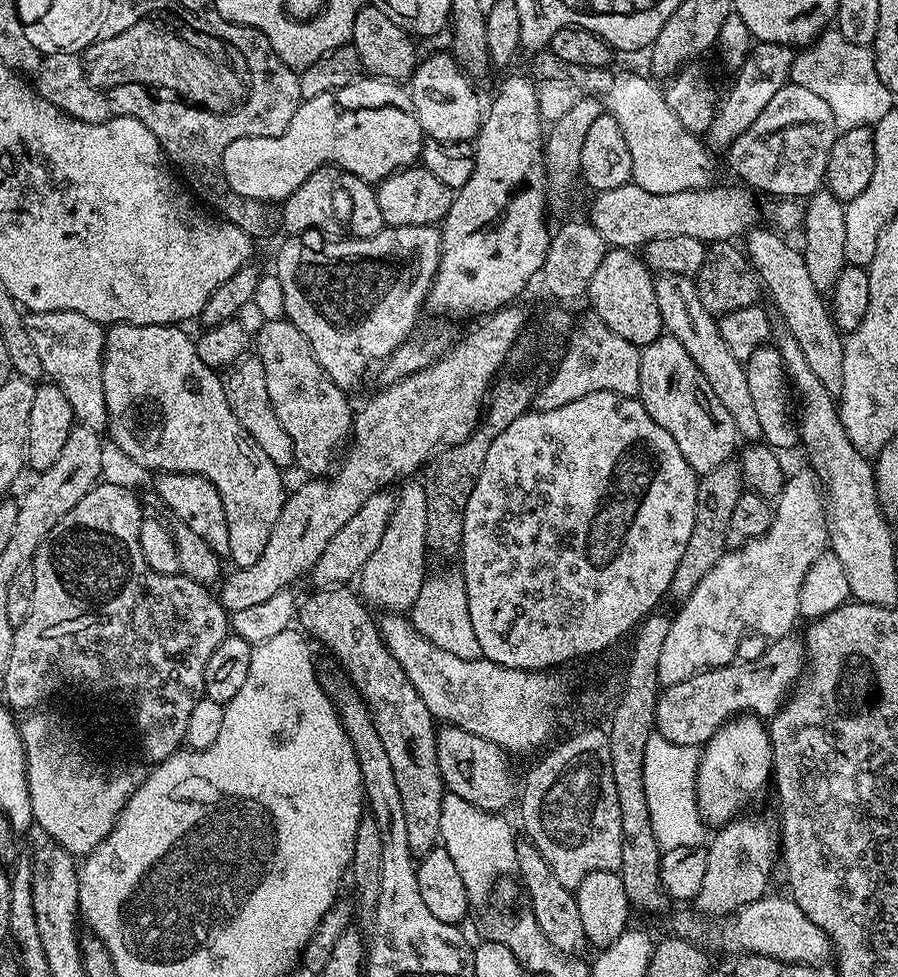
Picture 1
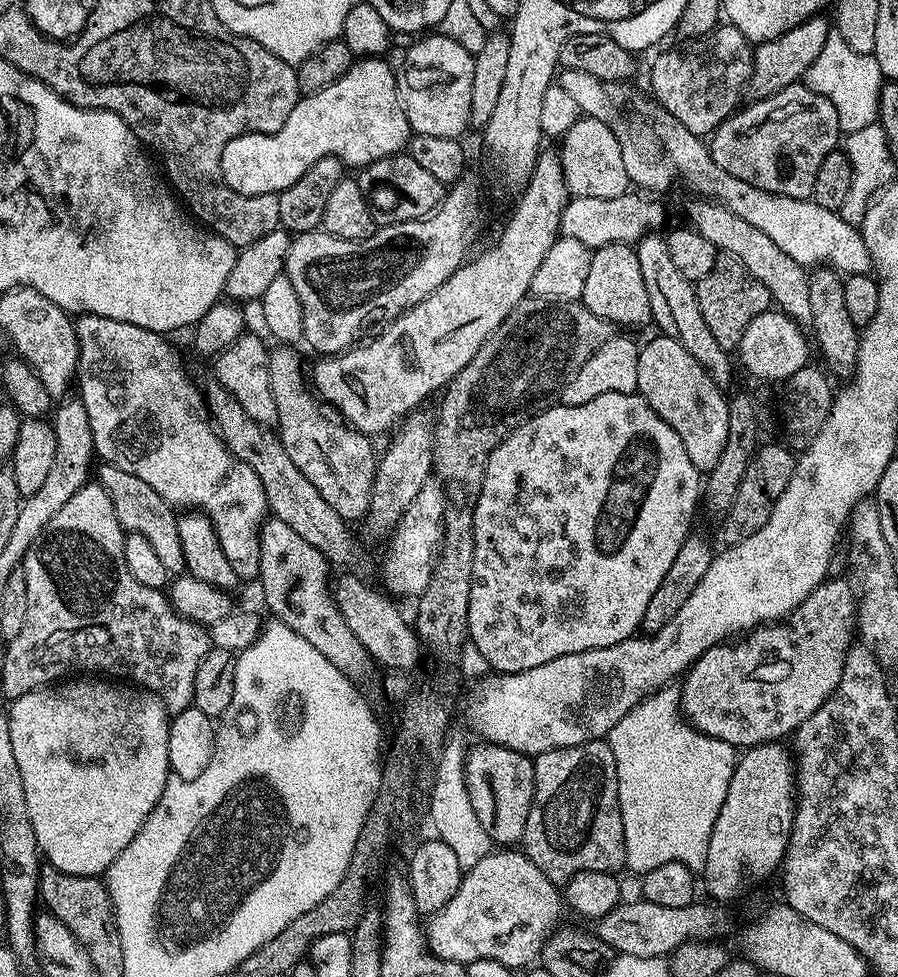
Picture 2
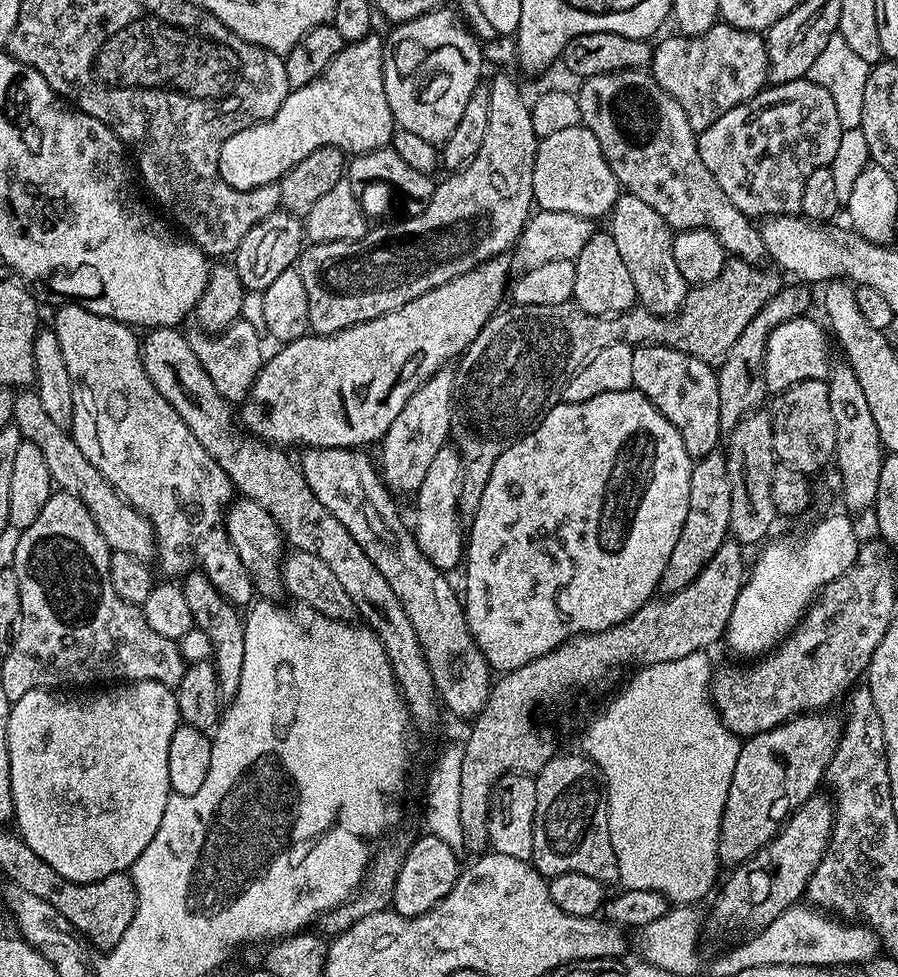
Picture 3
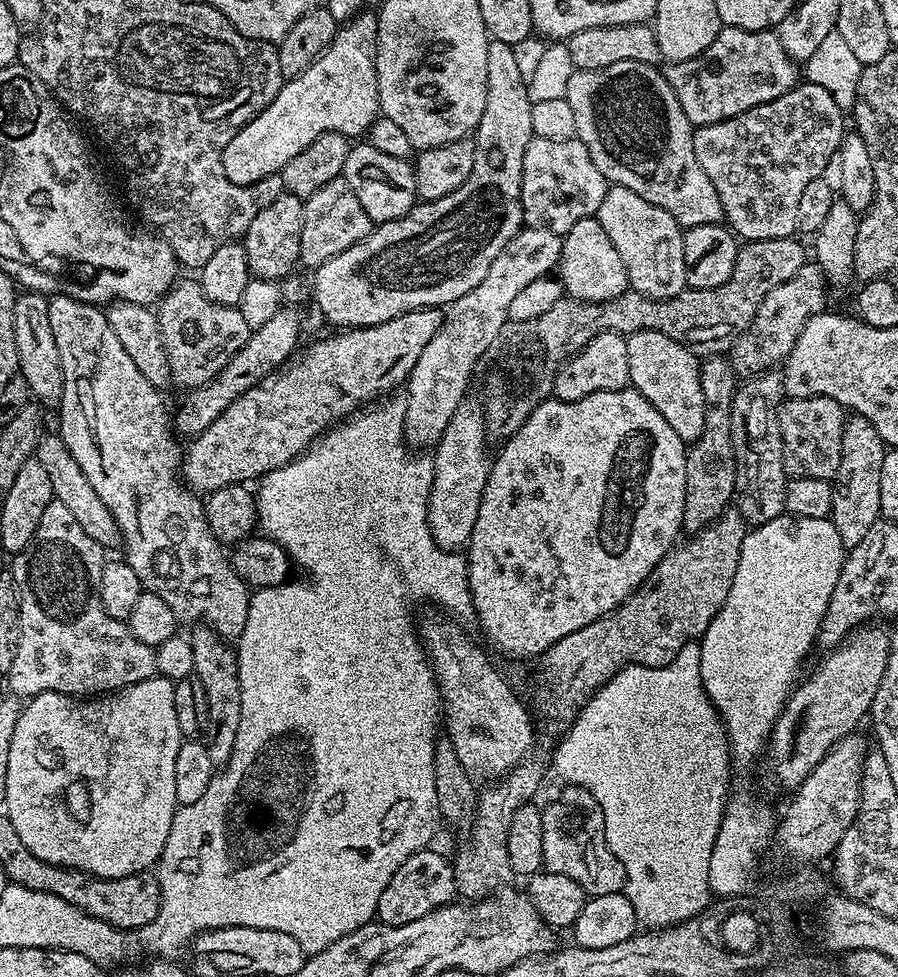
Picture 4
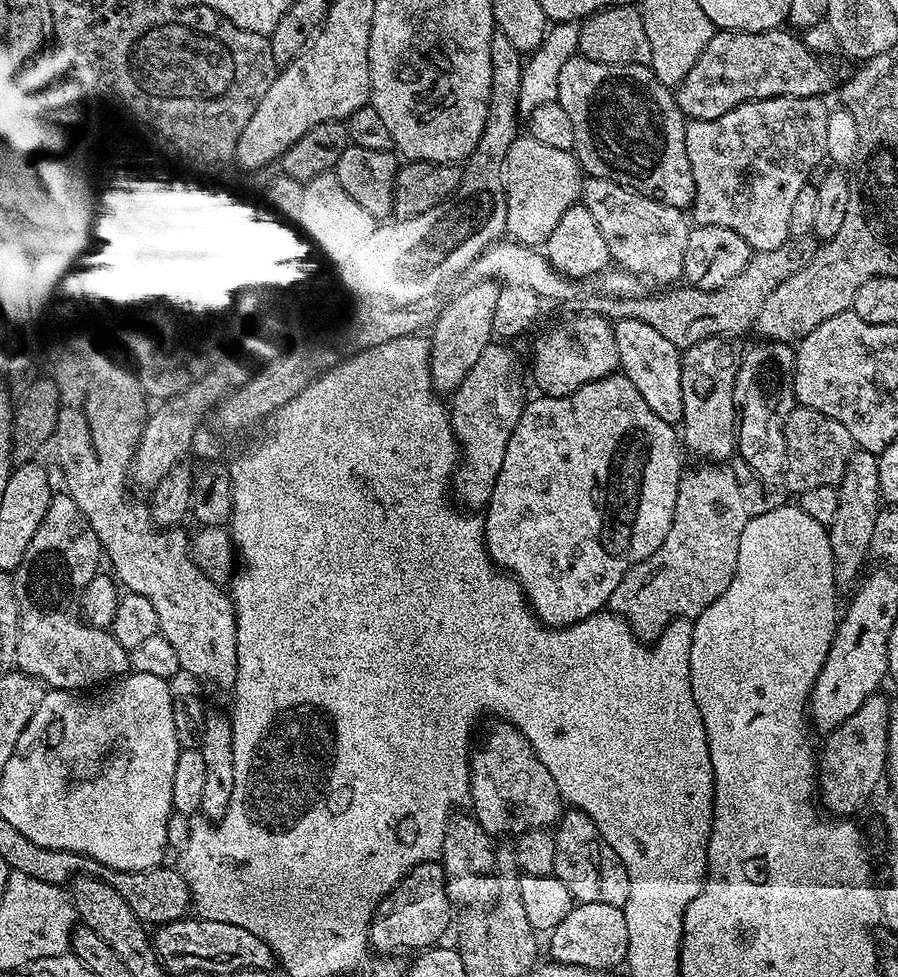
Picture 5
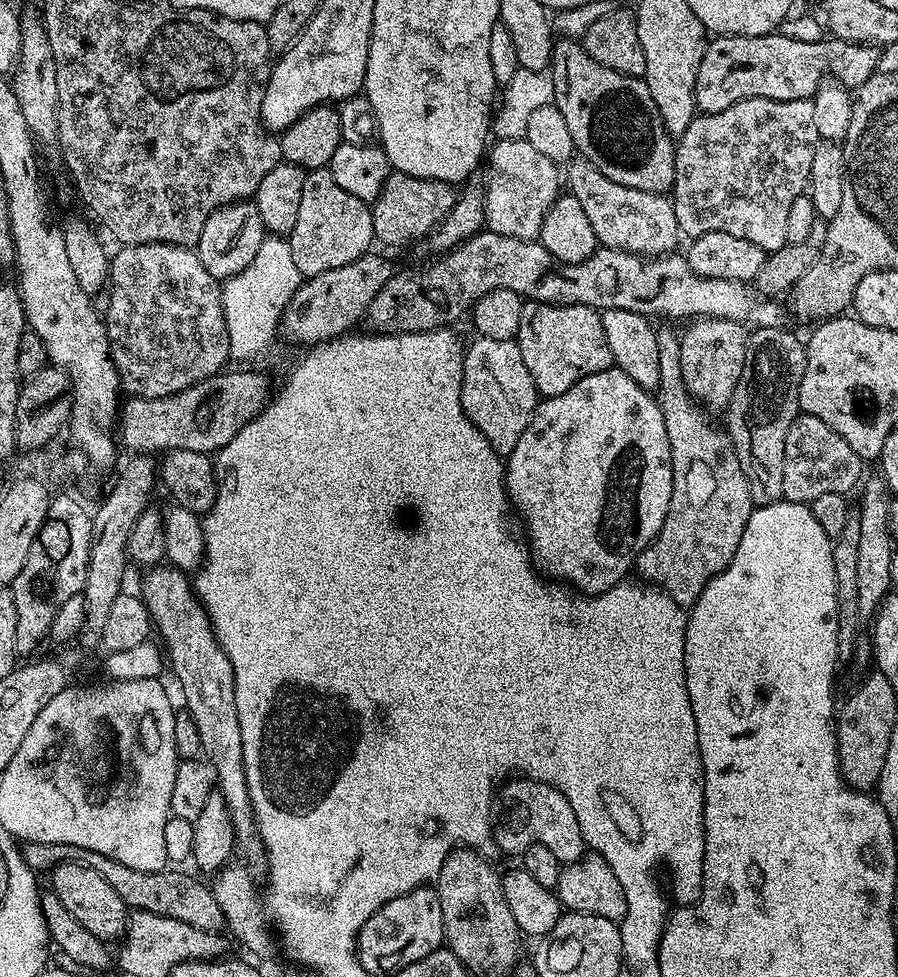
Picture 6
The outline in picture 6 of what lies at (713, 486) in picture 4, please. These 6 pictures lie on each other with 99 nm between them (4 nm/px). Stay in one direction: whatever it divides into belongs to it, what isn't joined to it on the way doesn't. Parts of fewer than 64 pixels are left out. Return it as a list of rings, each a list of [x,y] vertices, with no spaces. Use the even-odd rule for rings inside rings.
[[[713,316],[696,318],[680,336],[682,380],[693,400],[709,413],[723,413],[732,401],[738,378],[742,378],[742,366],[746,362],[749,329],[738,322],[719,320]]]

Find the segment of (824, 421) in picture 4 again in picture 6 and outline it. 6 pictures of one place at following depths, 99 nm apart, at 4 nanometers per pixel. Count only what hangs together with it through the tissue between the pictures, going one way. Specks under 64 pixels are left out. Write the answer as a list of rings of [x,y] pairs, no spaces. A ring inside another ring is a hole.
[[[801,413],[786,434],[783,451],[782,490],[783,499],[796,504],[811,505],[821,494],[842,493],[849,495],[861,483],[864,462],[844,438],[813,415]]]

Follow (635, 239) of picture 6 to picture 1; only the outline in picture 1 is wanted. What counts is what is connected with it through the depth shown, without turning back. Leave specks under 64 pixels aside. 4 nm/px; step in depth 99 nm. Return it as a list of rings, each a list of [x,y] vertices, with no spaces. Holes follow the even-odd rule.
[[[659,273],[655,277],[656,285],[654,294],[658,294],[658,310],[662,313],[664,332],[667,335],[678,338],[686,349],[686,354],[694,358],[694,366],[702,370],[702,378],[710,382],[710,390],[714,390],[718,402],[726,406],[730,418],[734,418],[737,433],[744,436],[748,442],[756,442],[761,439],[758,417],[754,411],[754,402],[750,399],[750,386],[746,383],[746,370],[744,364],[726,346],[720,333],[720,325],[717,317],[702,306],[702,298],[696,293],[696,281],[691,276],[682,274]]]

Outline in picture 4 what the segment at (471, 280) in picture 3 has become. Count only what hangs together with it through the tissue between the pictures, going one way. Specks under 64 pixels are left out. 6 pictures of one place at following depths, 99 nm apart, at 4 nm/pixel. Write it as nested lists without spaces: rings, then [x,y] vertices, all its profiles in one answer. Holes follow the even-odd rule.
[[[419,308],[390,318],[390,322],[369,328],[344,330],[336,334],[340,336],[328,336],[325,340],[310,345],[275,375],[267,376],[263,382],[246,390],[242,398],[234,398],[234,402],[230,402],[230,406],[226,406],[226,410],[222,410],[222,414],[218,414],[218,418],[206,426],[206,430],[196,435],[182,456],[182,479],[185,485],[197,494],[209,494],[231,484],[259,481],[267,472],[289,464],[314,441],[319,440],[329,428],[365,406],[395,393],[392,391],[407,381],[418,362],[418,354],[426,350],[426,342],[434,338],[441,323],[440,308]]]

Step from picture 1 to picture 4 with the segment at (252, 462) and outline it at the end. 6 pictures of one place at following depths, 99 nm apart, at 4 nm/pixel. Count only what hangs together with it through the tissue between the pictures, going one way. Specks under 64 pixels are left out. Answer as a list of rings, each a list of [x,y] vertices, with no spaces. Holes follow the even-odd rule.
[[[59,294],[53,295],[49,299],[48,305],[50,306],[50,330],[54,330],[54,342],[58,342],[58,358],[62,360],[62,378],[64,379],[62,398],[58,405],[58,413],[60,412],[58,434],[62,438],[66,450],[70,450],[74,462],[78,462],[79,469],[86,476],[86,482],[90,482],[90,486],[94,486],[98,498],[102,498],[102,502],[106,504],[106,510],[110,510],[110,514],[120,531],[123,559],[128,561],[130,570],[134,570],[134,574],[138,576],[141,589],[158,594],[162,598],[162,602],[166,602],[170,606],[170,610],[181,621],[196,620],[192,622],[203,622],[217,636],[229,642],[239,641],[242,630],[246,626],[250,588],[249,585],[244,583],[244,579],[232,569],[225,549],[211,533],[210,526],[207,524],[205,501],[191,488],[187,487],[182,479],[182,448],[176,445],[177,437],[170,431],[170,412],[169,409],[168,412],[164,409],[164,400],[160,397],[163,396],[161,389],[154,387],[150,382],[146,382],[146,378],[142,378],[142,370],[138,370],[138,366],[134,366],[130,354],[126,354],[122,342],[118,342],[114,330],[110,330],[110,322],[106,322],[103,311],[97,305],[87,304],[81,300]]]

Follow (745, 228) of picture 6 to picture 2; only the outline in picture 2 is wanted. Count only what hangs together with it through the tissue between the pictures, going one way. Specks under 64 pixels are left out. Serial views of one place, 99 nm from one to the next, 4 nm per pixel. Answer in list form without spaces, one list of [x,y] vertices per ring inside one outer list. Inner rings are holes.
[[[804,82],[786,86],[786,90],[765,100],[753,100],[747,106],[749,108],[741,107],[735,113],[736,136],[716,134],[711,137],[714,162],[718,162],[726,174],[740,178],[750,186],[758,186],[758,190],[782,194],[786,198],[809,199],[822,158],[837,151],[842,140],[837,110],[826,97],[812,92]],[[795,120],[808,120],[808,136],[752,136],[767,124],[788,128]]]

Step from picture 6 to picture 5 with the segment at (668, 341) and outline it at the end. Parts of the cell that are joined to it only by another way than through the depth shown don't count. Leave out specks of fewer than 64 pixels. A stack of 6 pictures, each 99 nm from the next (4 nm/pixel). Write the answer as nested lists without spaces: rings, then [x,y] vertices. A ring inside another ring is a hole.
[[[704,462],[699,466],[701,468],[692,468],[689,472],[687,469],[680,477],[674,518],[670,522],[670,530],[666,530],[666,538],[662,538],[662,546],[624,575],[622,582],[614,586],[614,594],[610,594],[606,605],[607,611],[627,620],[628,627],[641,642],[656,641],[677,618],[695,621],[710,602],[728,589],[738,566],[738,542],[742,542],[742,530],[746,530],[750,513],[736,480],[736,472],[716,462]]]

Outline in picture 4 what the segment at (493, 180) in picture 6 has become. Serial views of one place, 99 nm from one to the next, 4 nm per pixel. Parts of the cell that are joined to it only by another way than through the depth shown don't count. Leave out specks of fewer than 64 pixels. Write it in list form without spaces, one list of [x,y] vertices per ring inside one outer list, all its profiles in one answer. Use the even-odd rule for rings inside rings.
[[[534,138],[530,146],[526,146],[526,158],[522,158],[520,211],[523,223],[561,234],[568,232],[574,222],[595,216],[608,187],[608,181],[590,158],[590,150],[586,150],[580,140]]]

